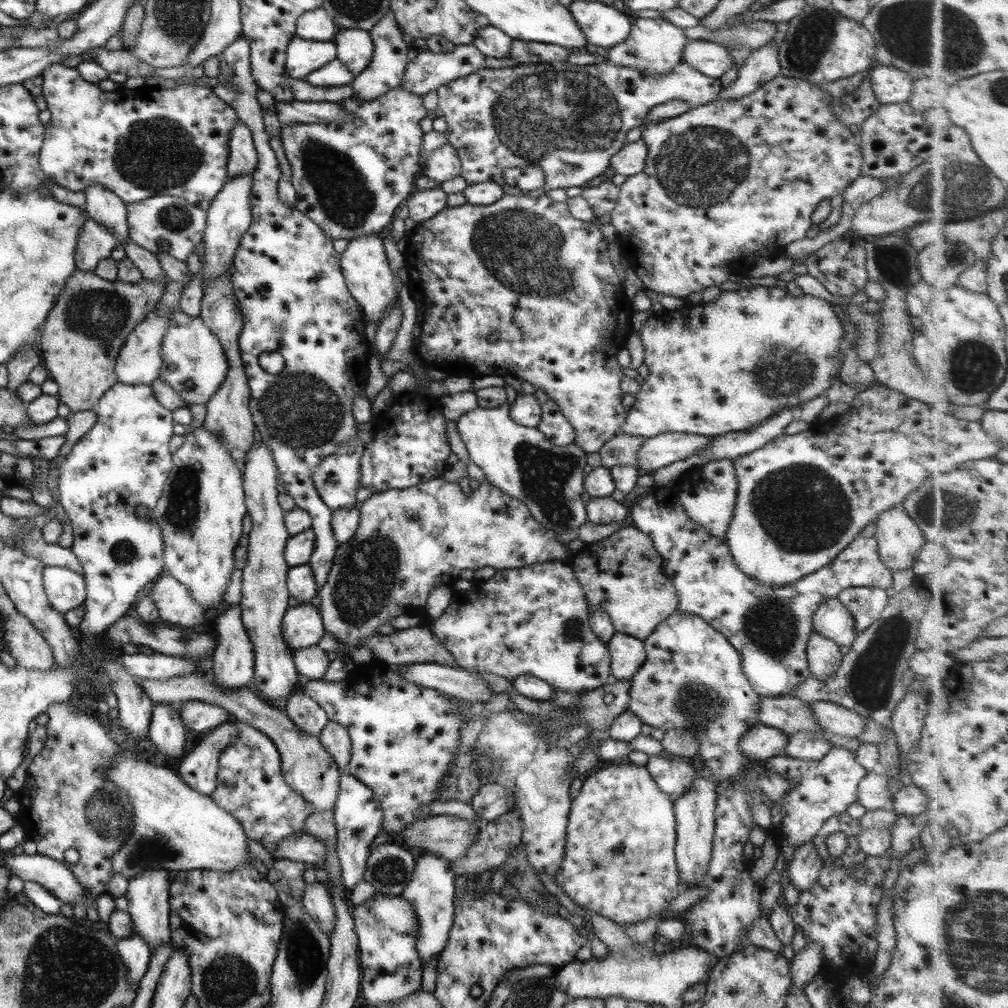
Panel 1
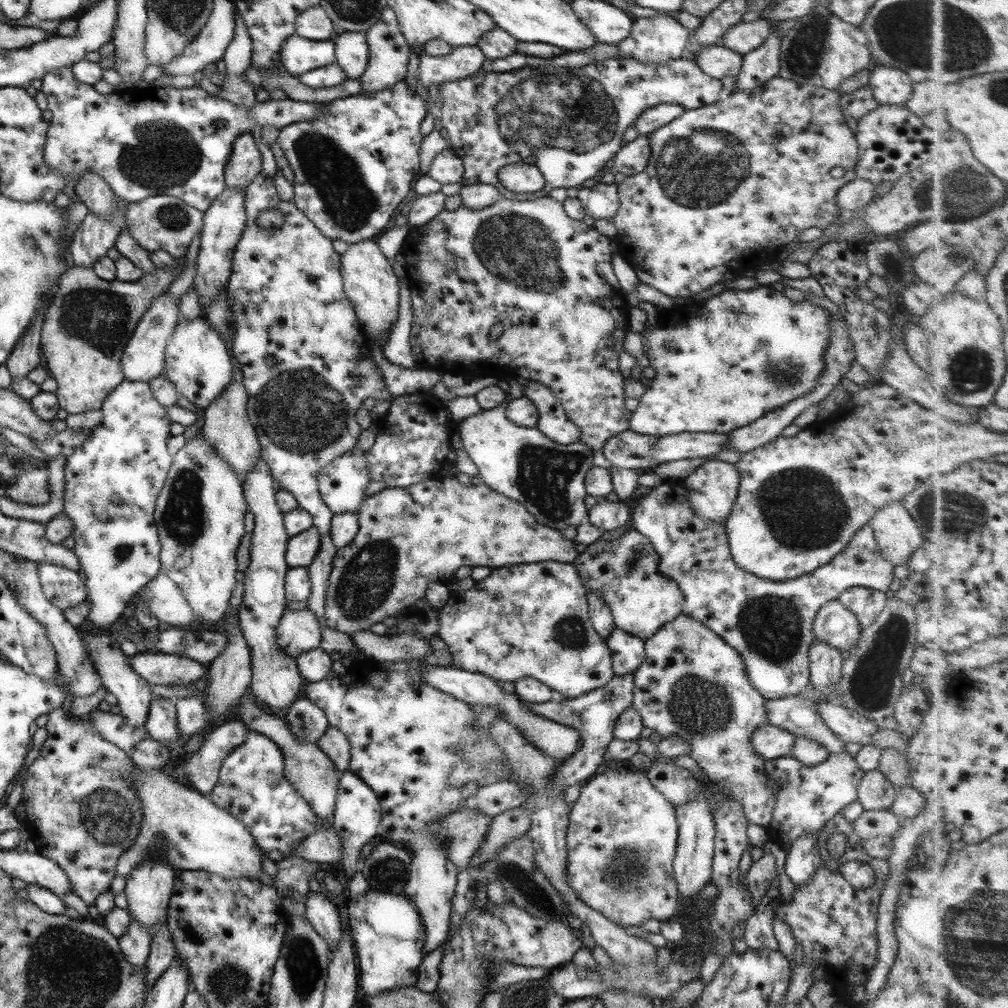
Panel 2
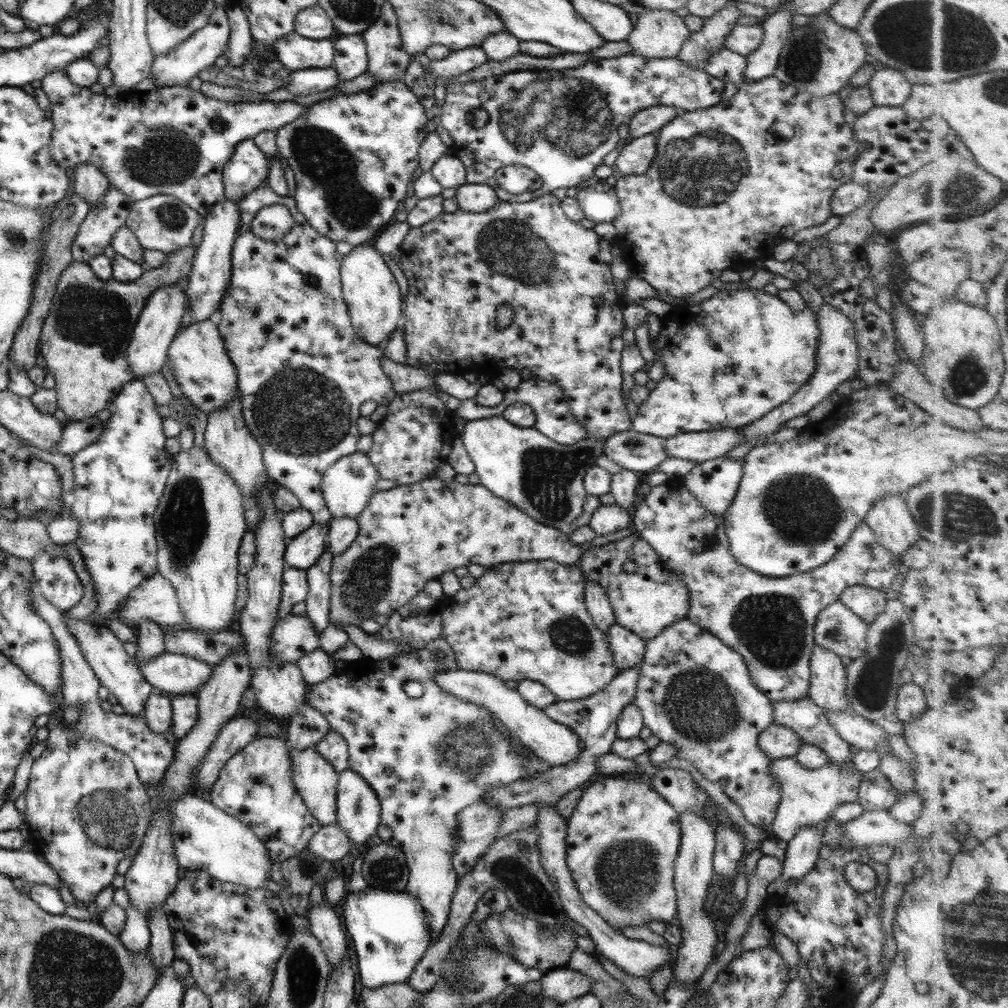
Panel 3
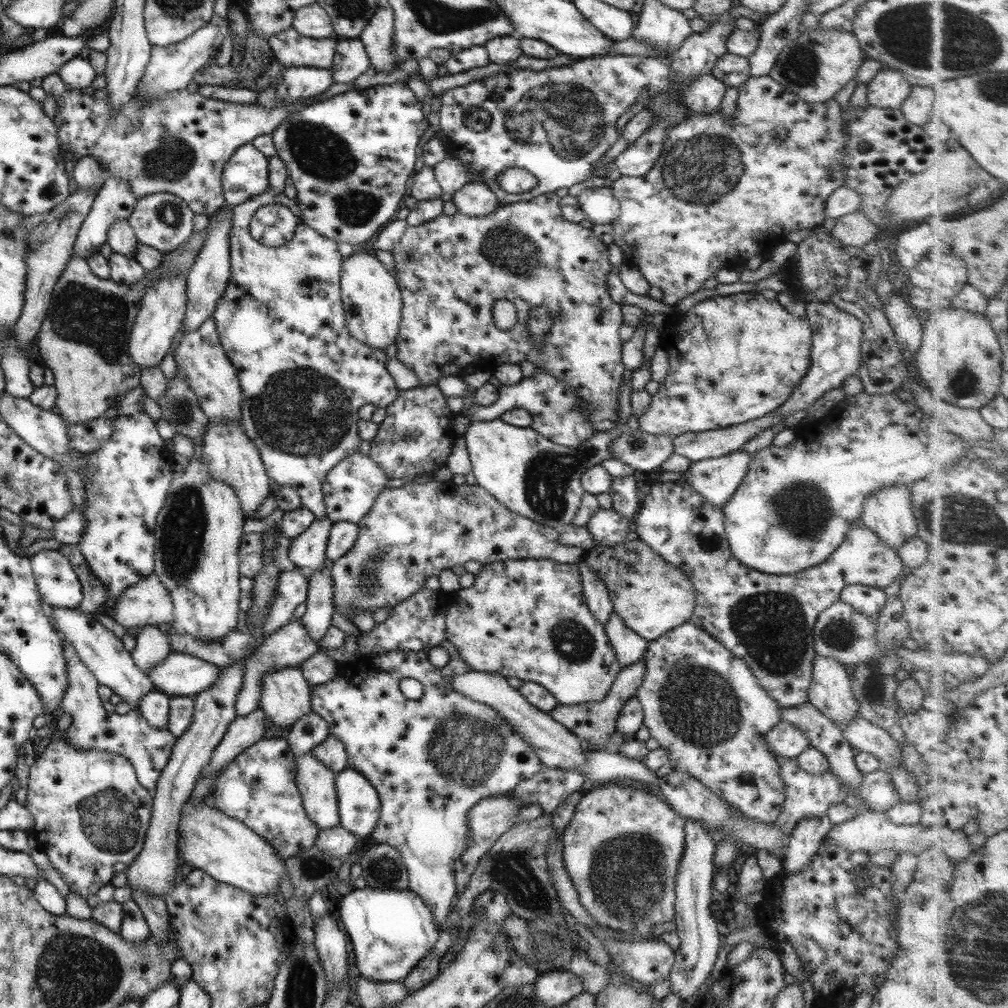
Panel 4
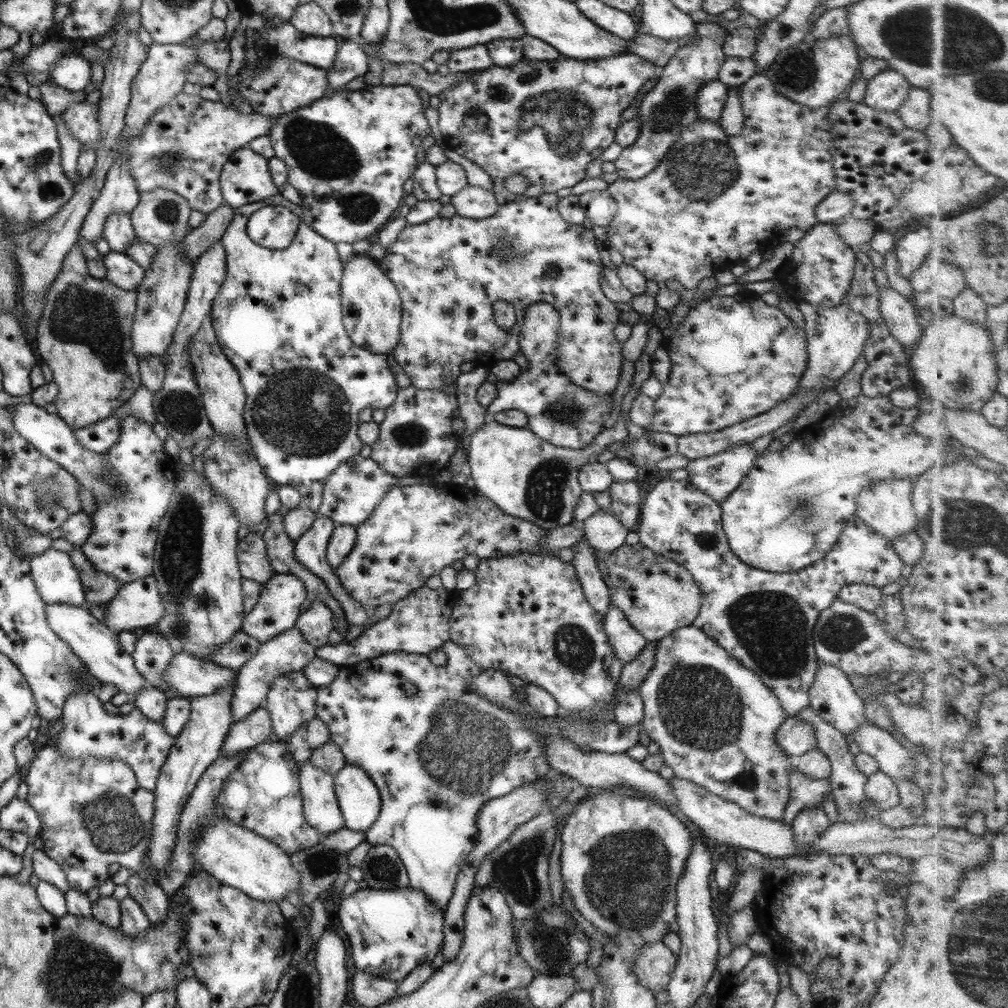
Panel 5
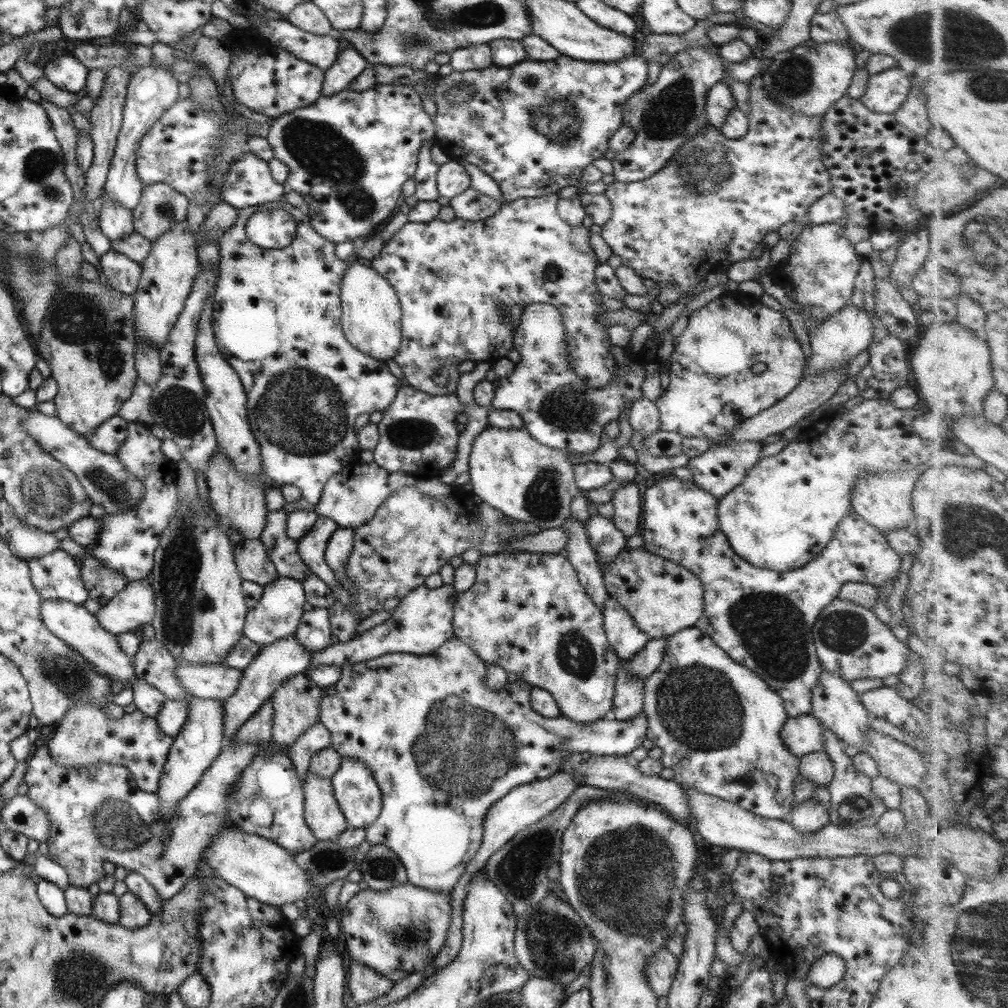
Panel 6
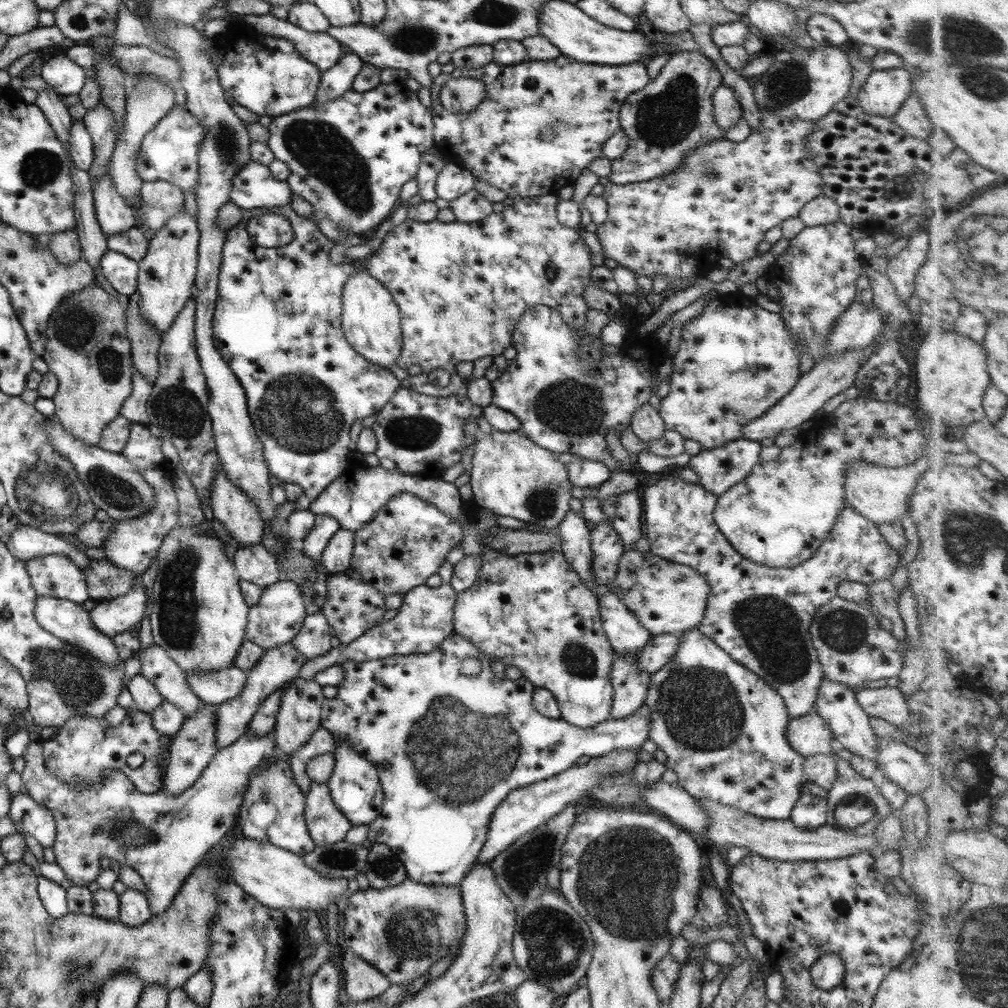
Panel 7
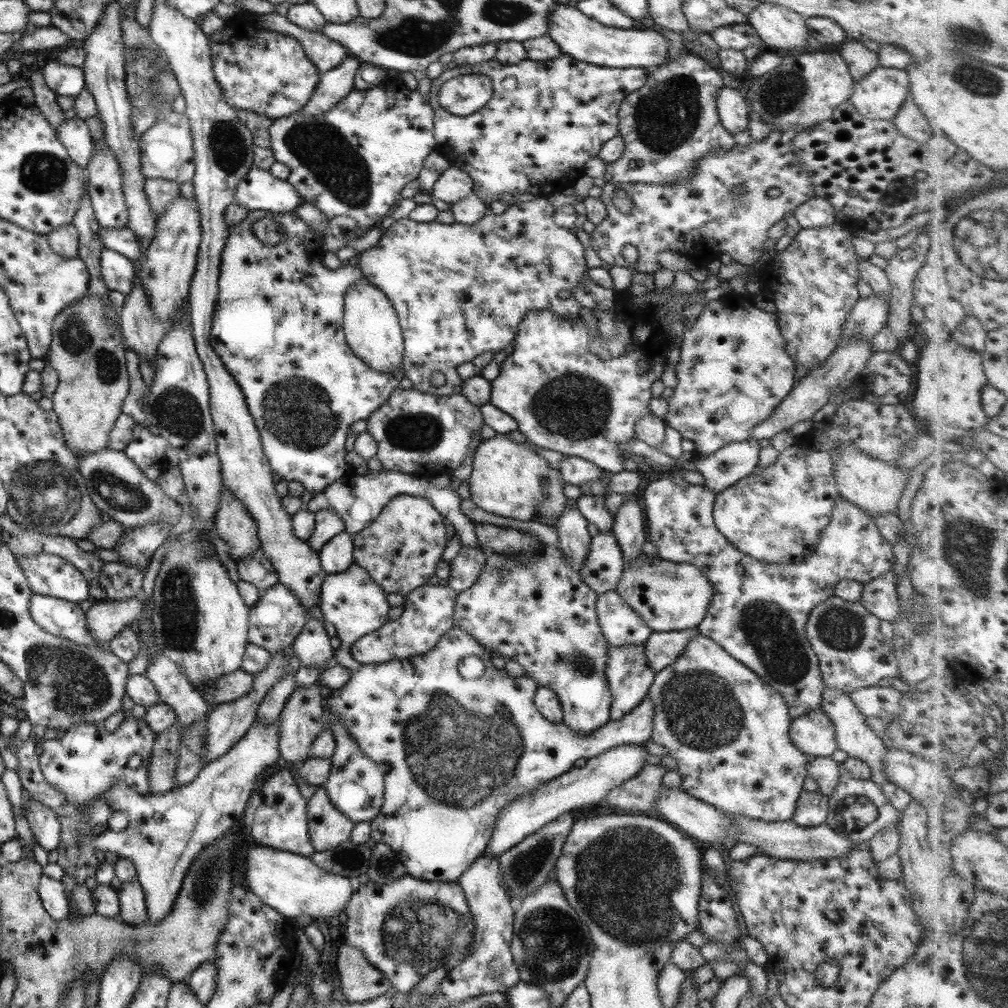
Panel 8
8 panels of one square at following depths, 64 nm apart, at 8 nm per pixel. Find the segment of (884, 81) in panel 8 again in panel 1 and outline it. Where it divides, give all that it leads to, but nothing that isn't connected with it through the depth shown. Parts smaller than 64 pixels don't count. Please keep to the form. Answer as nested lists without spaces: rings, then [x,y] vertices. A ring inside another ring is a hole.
[[[877,65],[868,70],[867,77],[880,105],[908,102],[914,80],[905,71]]]

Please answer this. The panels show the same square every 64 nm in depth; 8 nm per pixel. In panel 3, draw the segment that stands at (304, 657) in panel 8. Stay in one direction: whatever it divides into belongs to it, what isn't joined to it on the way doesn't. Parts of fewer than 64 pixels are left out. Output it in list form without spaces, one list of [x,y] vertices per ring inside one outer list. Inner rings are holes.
[[[324,548],[315,565],[306,570],[308,592],[303,604],[305,605],[305,616],[311,622],[317,636],[330,626],[328,609],[332,557],[327,548]]]

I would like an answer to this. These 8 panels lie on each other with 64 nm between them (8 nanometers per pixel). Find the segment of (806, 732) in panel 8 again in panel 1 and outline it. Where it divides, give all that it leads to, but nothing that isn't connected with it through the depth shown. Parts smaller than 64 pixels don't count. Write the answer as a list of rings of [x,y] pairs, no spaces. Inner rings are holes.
[[[758,723],[750,728],[739,739],[739,750],[743,756],[758,762],[783,754],[787,736],[775,728]]]

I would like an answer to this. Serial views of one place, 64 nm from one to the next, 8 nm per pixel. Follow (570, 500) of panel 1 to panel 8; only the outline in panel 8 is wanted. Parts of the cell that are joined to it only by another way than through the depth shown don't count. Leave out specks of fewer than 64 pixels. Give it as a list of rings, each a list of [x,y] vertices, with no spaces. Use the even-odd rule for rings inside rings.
[[[487,433],[483,442],[476,446],[475,454],[472,456],[471,473],[467,480],[469,486],[469,499],[477,508],[482,508],[489,514],[511,518],[511,520],[535,520],[535,522],[551,522],[556,520],[563,510],[562,488],[555,478],[559,475],[556,465],[547,463],[541,456],[537,455],[527,443],[517,443],[509,439],[509,434]]]

